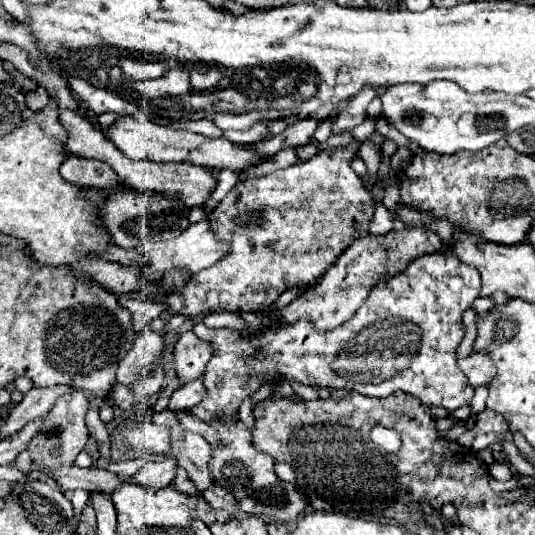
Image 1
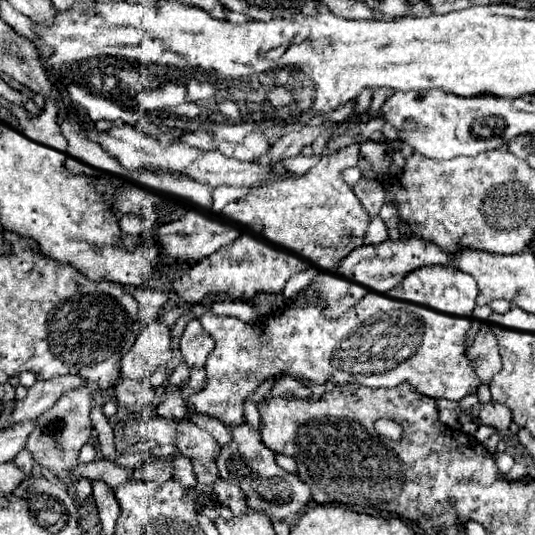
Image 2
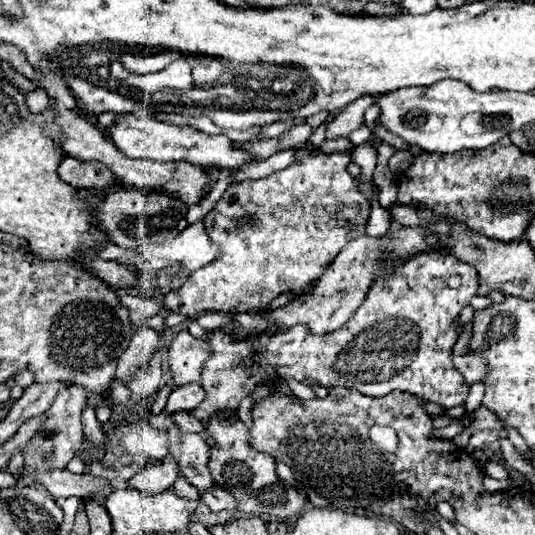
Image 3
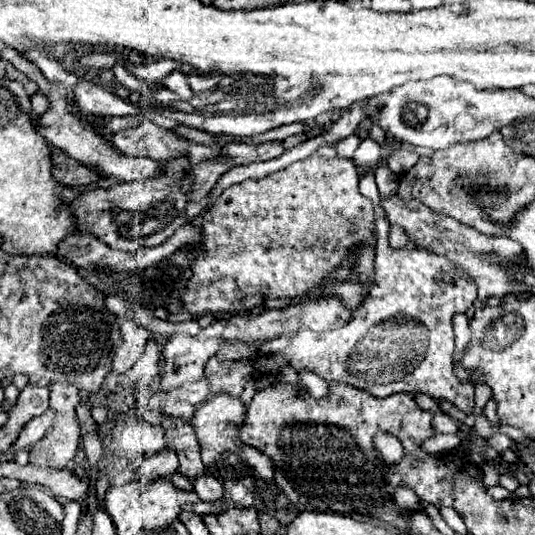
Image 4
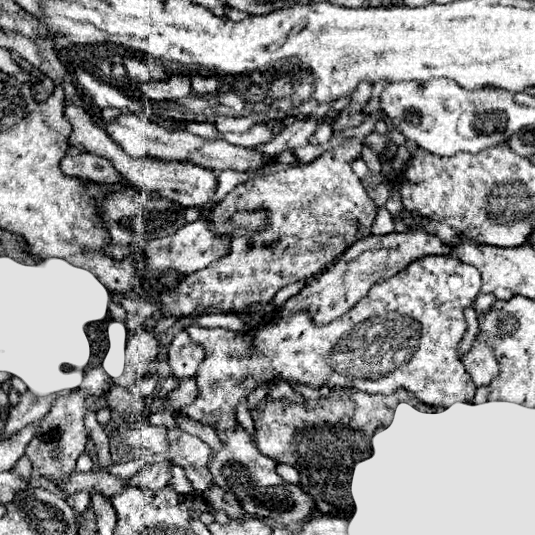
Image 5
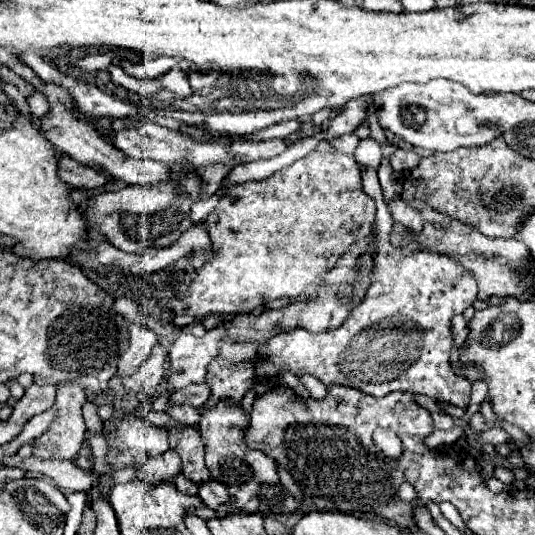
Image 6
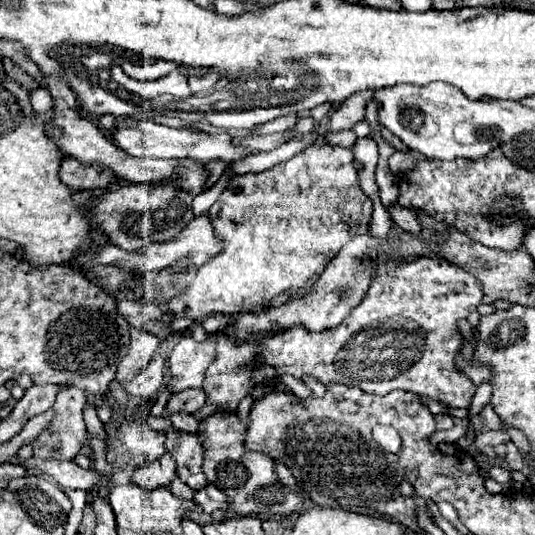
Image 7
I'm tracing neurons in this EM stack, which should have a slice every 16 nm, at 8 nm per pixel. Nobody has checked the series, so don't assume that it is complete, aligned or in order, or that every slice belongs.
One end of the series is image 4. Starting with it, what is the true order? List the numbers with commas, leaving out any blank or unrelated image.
4, 6, 7, 3, 1, 5, 2

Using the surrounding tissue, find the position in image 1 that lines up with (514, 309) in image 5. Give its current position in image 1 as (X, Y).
(513, 313)

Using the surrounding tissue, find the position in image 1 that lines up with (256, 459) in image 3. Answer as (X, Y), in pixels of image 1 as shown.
(256, 458)

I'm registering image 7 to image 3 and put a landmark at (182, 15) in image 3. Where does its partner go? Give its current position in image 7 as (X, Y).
(177, 29)

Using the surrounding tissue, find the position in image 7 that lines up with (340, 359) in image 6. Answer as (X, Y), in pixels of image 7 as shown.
(339, 357)

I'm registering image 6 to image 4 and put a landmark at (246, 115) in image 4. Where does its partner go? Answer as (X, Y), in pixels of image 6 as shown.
(246, 112)

